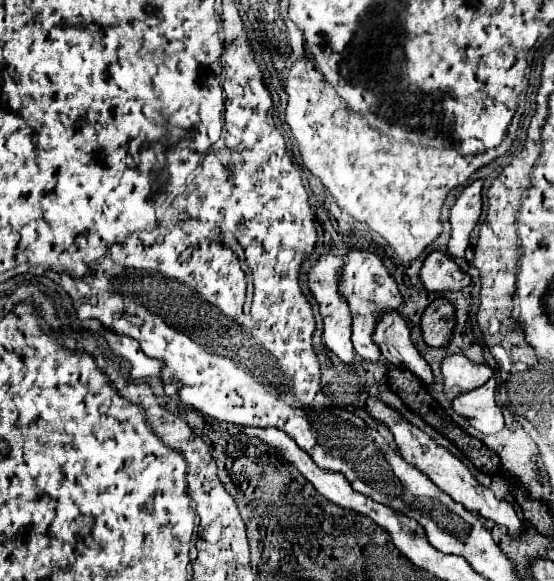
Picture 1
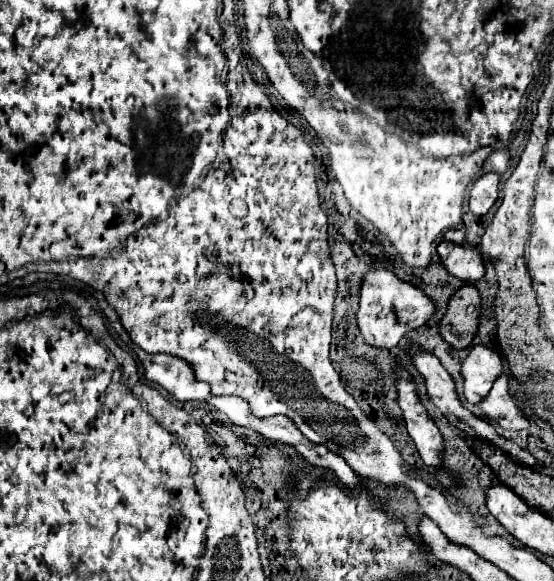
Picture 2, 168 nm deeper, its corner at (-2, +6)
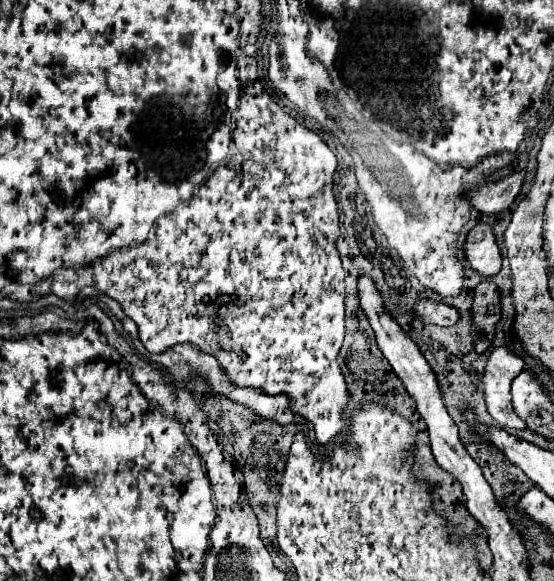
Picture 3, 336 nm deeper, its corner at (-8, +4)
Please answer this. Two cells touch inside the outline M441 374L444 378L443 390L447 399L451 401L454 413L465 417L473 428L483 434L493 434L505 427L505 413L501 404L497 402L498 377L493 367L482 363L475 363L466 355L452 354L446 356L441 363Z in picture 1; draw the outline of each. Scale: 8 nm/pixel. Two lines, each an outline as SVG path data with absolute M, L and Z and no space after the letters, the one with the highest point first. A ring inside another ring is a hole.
M452 354L446 356L441 363L441 374L444 378L443 390L447 399L453 400L463 393L469 393L489 379L496 377L493 367L475 363L466 355Z
M498 377L491 378L484 385L470 390L469 393L463 393L463 395L455 397L451 401L451 409L454 413L465 417L473 428L481 431L483 434L500 432L501 429L505 427L505 417L503 416L505 411L501 408L501 404L497 402L495 397L498 394L497 384Z

